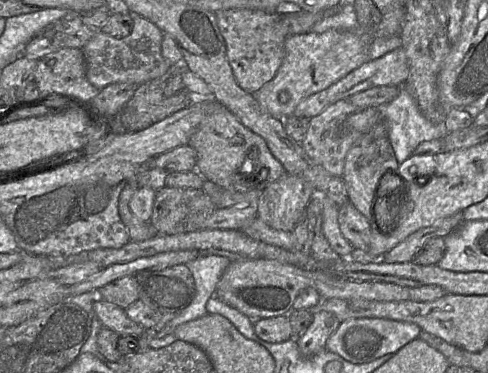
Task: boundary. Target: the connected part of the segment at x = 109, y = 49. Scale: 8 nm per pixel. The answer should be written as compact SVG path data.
M134 16L131 32L123 38L115 38L96 30L81 49L88 81L101 90L112 83L133 83L138 86L161 77L171 66L161 52L163 36L164 33L154 23L141 16Z

